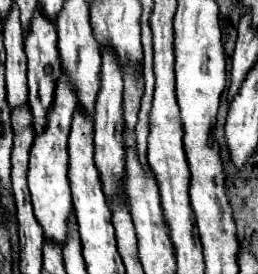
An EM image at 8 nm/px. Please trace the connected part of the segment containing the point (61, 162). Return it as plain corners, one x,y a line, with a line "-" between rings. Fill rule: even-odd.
62,74
56,84
56,98
54,106
48,114
46,132
34,138
30,148
30,168
28,168
28,188
32,194
34,216
44,230
44,238
52,244
64,248
68,238
68,222
72,214
72,194
70,194
70,180
68,180
68,136
72,128
72,114
76,110
74,90
70,88
66,76

